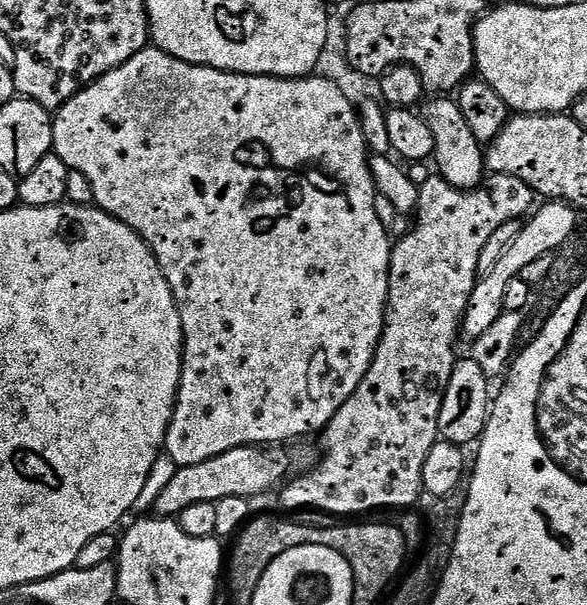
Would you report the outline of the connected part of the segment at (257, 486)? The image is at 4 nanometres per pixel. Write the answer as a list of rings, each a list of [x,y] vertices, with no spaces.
[[[286,448],[230,449],[225,451],[225,455],[205,459],[205,463],[176,468],[167,486],[156,495],[154,512],[164,519],[175,519],[181,511],[185,511],[185,507],[193,503],[215,503],[230,497],[256,499],[270,489],[278,490],[292,476],[291,457],[283,449]]]

